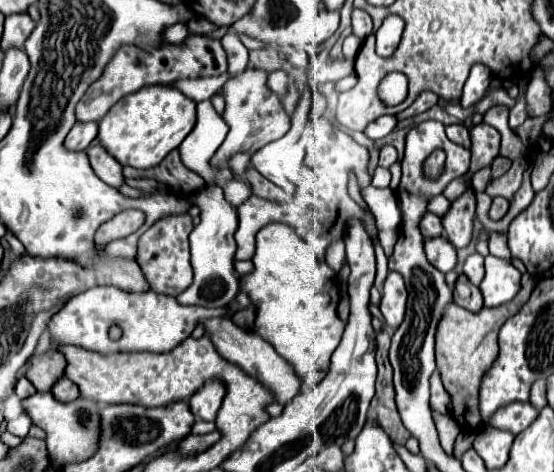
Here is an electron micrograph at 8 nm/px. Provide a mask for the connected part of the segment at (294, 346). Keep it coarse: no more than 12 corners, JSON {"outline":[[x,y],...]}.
{"outline":[[286,224],[256,236],[240,290],[254,332],[328,370],[339,279]]}

